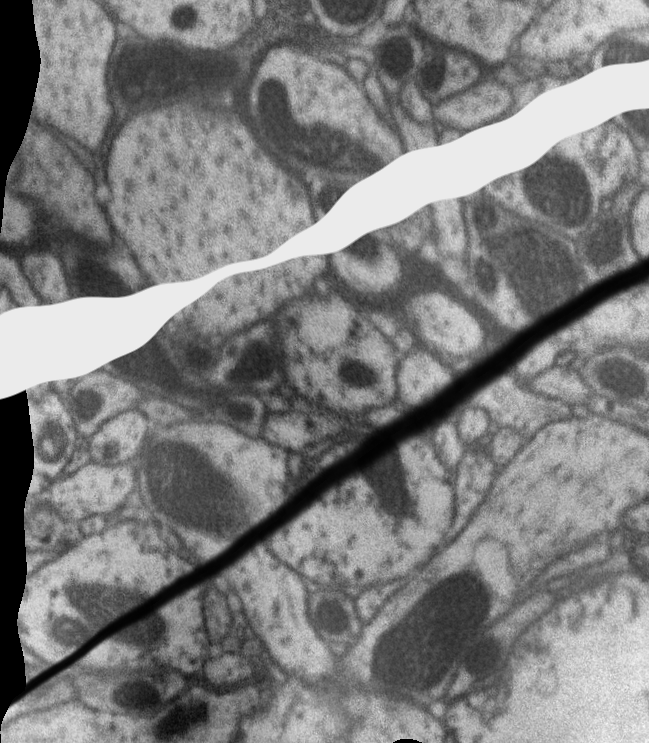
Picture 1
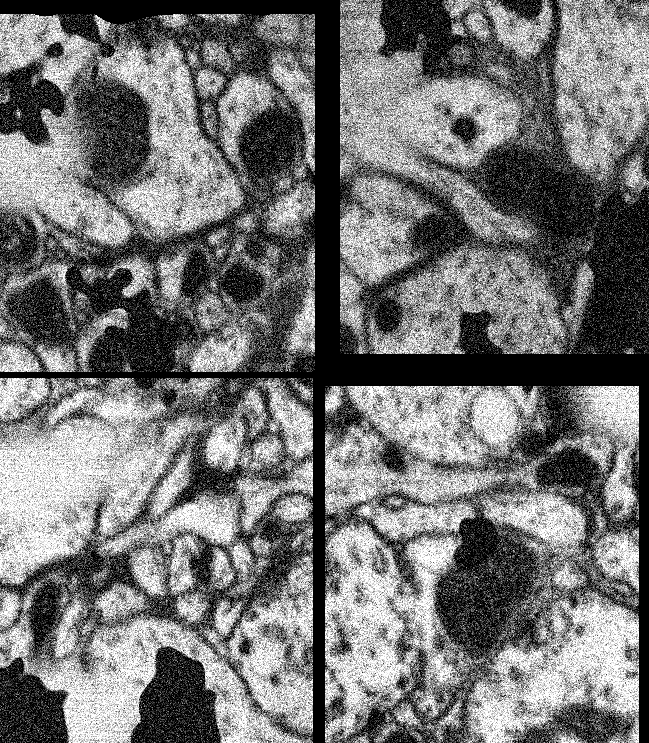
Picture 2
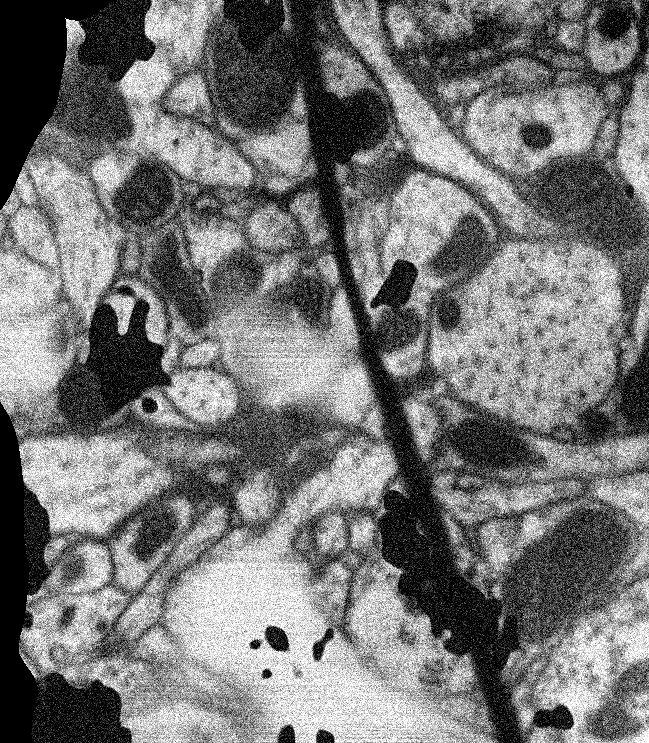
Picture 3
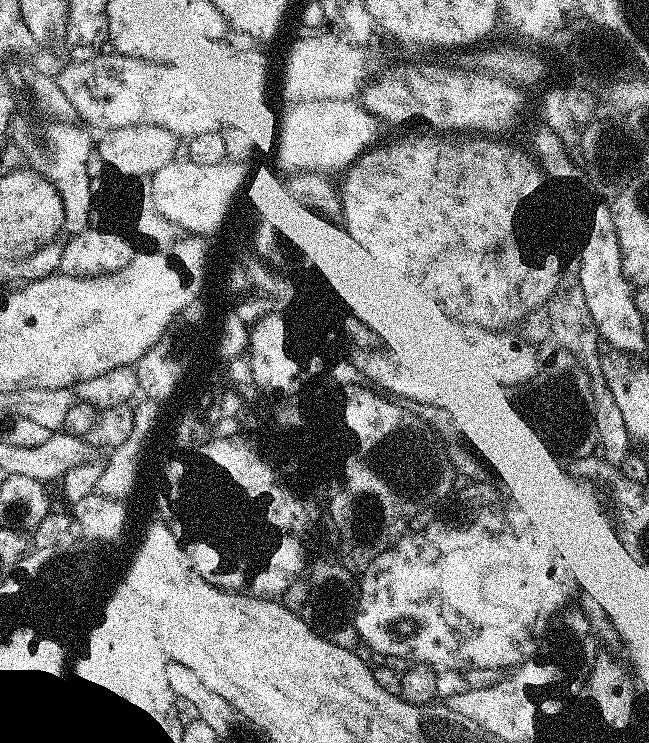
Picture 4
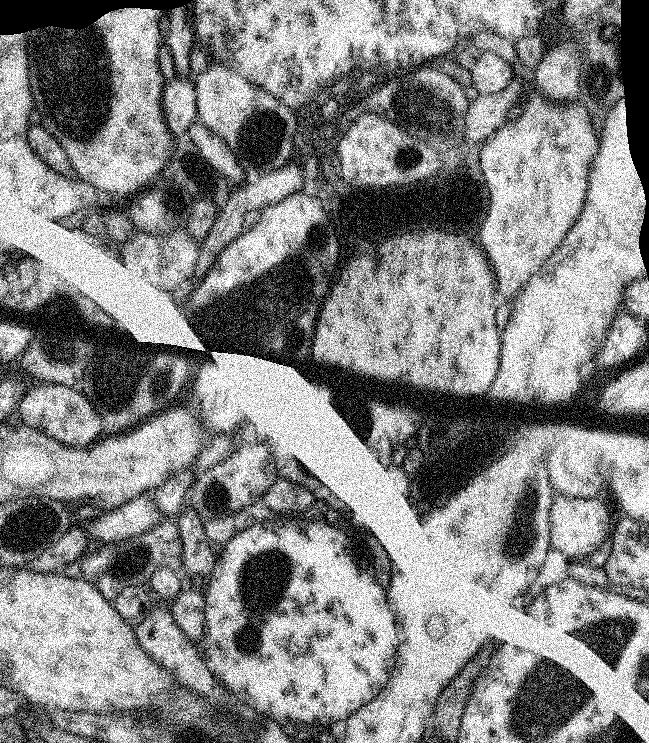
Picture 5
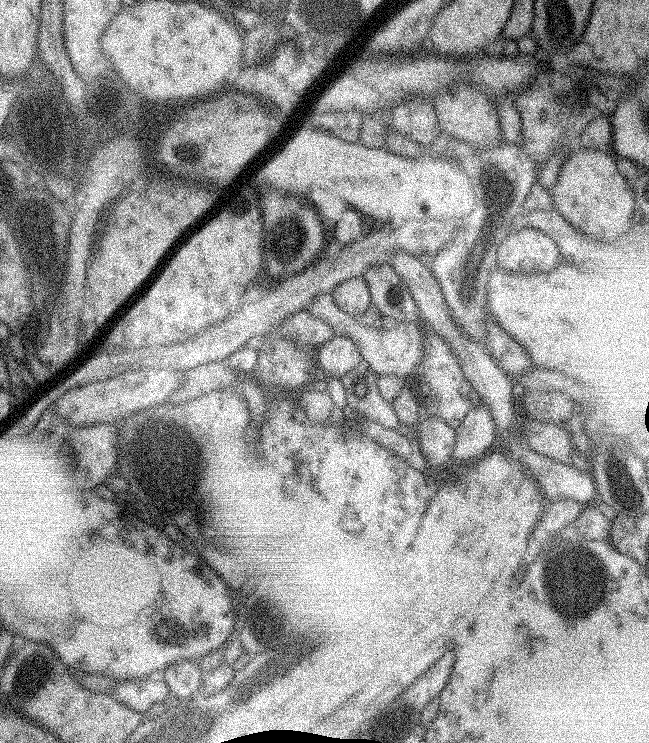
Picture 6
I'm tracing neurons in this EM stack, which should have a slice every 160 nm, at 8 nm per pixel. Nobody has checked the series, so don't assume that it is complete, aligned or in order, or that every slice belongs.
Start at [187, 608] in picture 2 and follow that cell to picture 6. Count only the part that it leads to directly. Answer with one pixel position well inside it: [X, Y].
[436, 440]

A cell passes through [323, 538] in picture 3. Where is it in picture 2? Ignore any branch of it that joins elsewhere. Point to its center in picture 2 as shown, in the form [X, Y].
[222, 576]

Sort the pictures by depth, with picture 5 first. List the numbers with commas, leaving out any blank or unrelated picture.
5, 1, 3, 2, 6, 4

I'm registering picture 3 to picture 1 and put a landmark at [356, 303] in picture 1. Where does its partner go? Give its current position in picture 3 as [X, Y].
[405, 380]

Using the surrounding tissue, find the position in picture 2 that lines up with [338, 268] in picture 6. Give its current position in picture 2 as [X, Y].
[270, 421]

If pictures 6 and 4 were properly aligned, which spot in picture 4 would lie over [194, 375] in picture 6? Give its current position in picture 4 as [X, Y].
[394, 370]

